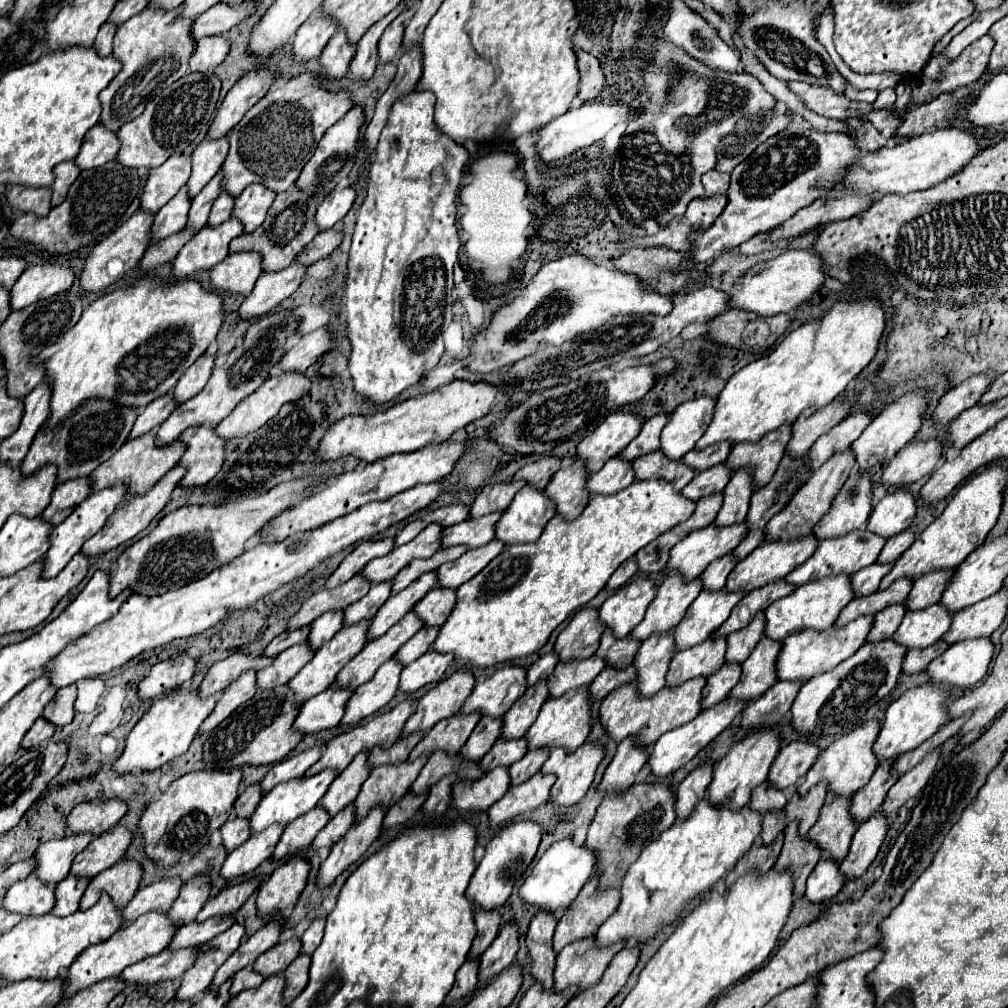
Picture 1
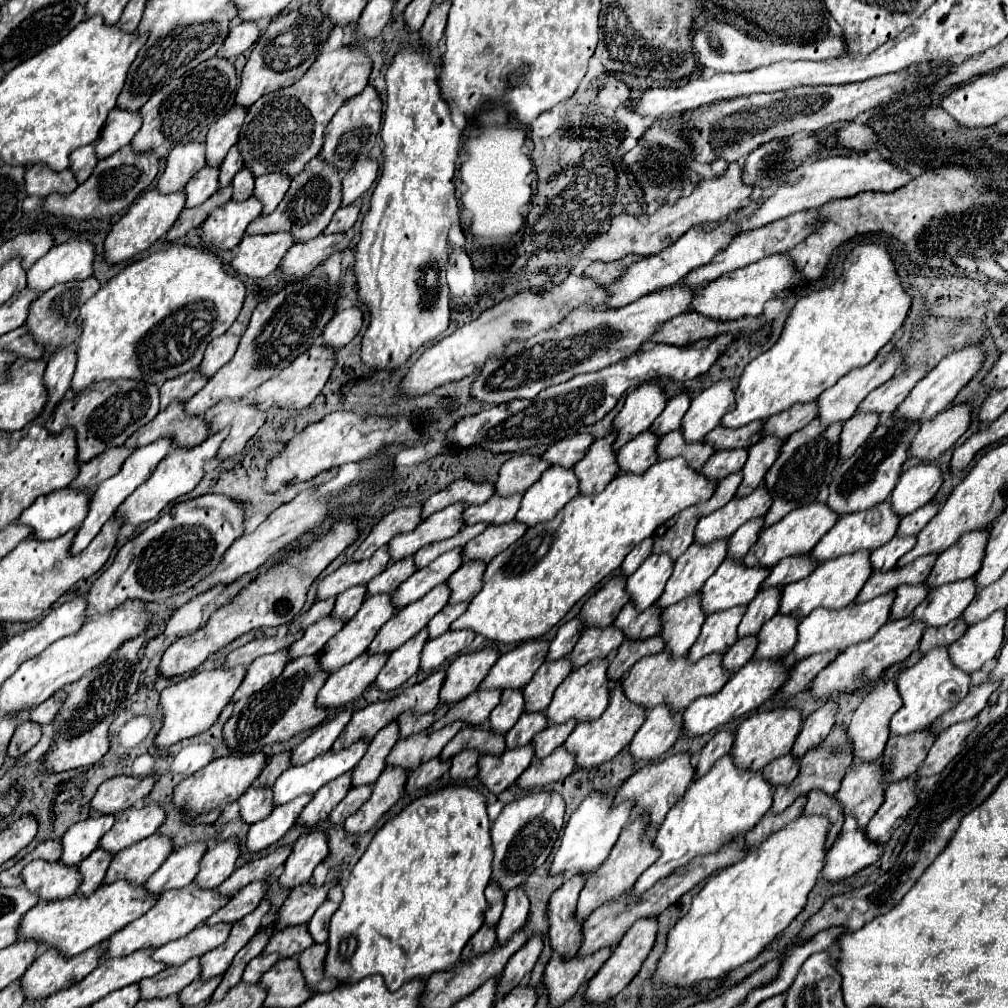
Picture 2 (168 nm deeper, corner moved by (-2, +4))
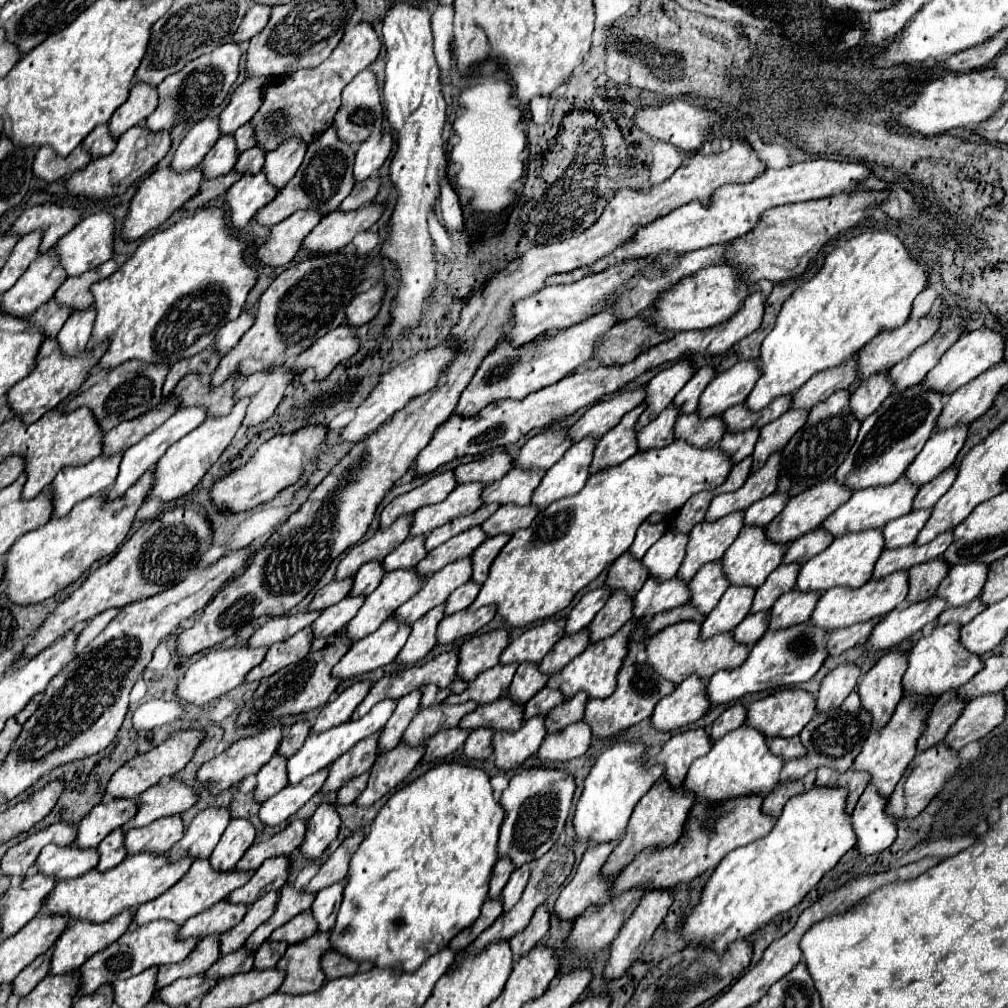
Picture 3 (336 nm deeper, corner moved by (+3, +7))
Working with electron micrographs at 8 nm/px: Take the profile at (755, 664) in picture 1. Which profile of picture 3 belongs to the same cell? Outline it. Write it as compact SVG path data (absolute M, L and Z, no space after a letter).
M797 589L787 591L775 601L771 609L769 629L785 629L795 623L807 621L809 615L813 613L813 607L817 605L817 599L819 599L819 593L815 591L811 593L801 593Z

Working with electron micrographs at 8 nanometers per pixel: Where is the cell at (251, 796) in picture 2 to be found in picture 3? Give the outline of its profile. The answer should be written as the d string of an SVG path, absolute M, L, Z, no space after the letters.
M275 753L271 757L271 761L261 767L261 771L257 773L257 787L255 787L257 801L263 803L265 799L269 799L271 795L275 795L277 791L281 791L287 785L285 763L287 763L287 757Z

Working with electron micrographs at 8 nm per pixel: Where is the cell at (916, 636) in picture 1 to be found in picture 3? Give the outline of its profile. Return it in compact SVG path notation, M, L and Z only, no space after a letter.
M959 563L951 567L949 575L937 589L937 597L945 599L951 607L961 607L981 595L989 573L989 563Z

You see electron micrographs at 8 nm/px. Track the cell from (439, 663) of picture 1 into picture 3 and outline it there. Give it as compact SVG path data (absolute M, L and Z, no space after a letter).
M481 607L477 611L457 611L449 617L445 617L439 623L439 631L437 631L437 641L439 643L453 643L457 637L465 637L465 635L473 635L477 633L483 625L487 625L491 619L495 617L493 607Z

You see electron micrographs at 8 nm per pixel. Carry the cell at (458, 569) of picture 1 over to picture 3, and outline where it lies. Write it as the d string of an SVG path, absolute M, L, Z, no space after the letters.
M533 503L529 505L501 505L481 527L483 531L489 535L489 537L495 537L499 533L509 533L513 535L517 529L523 529L523 527L529 527L531 521L535 519L535 515L539 513L541 509L539 507L533 507Z

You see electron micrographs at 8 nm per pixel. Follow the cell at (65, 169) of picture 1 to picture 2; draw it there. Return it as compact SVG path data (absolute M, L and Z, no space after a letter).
M94 144L82 146L70 154L70 170L74 170L78 184L82 184L92 174L96 162L98 162L98 158L94 154Z

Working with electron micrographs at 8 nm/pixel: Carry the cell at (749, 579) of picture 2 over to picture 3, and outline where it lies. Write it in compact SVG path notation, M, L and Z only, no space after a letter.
M743 527L737 541L723 555L725 575L733 585L759 587L767 579L767 575L781 565L785 549L789 549L789 543L783 545L783 543L769 541L767 533L765 533L765 527Z

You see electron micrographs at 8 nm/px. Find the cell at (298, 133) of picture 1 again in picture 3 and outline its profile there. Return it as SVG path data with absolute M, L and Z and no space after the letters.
M357 23L345 31L345 37L337 45L337 51L329 55L319 67L301 69L283 81L265 89L265 103L255 113L251 123L255 125L257 145L265 151L273 151L277 143L283 143L291 135L301 135L307 143L315 141L327 127L333 125L333 117L341 107L341 91L363 69L367 69L379 55L381 41L369 23Z

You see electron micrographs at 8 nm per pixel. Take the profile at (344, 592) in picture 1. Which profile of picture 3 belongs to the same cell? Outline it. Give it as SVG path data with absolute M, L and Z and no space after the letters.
M413 513L401 515L387 529L377 529L377 533L373 537L369 537L367 541L351 547L349 553L337 565L335 579L345 579L345 577L355 575L355 571L367 561L385 559L385 555L389 555L397 545L401 545L409 537L411 523L413 523Z

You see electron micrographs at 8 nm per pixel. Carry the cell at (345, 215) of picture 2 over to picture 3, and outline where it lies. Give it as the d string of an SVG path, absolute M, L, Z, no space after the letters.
M373 175L361 183L357 183L351 191L351 195L347 199L343 199L341 203L341 211L353 211L353 209L359 209L363 207L365 203L373 201L375 195L379 193L379 185L381 185L381 177L379 175Z

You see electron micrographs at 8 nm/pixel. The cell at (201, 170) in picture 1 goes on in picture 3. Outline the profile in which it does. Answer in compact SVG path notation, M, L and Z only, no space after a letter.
M247 77L233 93L229 105L221 113L221 133L235 133L241 125L245 125L263 103L263 87L267 79L261 77Z

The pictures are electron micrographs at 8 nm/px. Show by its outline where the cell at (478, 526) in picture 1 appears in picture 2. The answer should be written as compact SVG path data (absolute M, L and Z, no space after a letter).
M514 494L508 498L492 496L488 502L484 502L480 506L468 506L462 514L462 520L468 526L478 524L478 522L486 522L490 526L512 522L520 508L520 498L522 498L522 494Z

